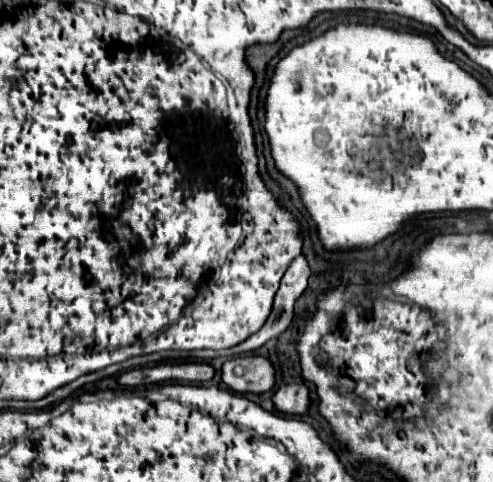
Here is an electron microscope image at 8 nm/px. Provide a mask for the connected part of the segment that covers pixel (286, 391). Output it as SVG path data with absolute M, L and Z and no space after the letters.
M282 385L274 395L272 403L280 413L286 415L302 415L310 405L308 387L306 385Z

